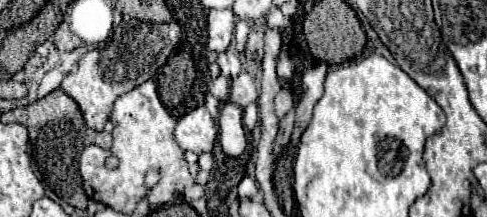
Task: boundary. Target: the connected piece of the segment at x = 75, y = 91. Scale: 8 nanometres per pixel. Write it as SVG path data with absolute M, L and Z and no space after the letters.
M133 19L121 23L113 29L113 35L105 43L101 43L97 49L87 51L81 57L77 71L65 75L61 89L79 105L85 125L95 131L103 131L115 99L125 91L131 91L133 87L141 85L143 81L155 77L155 73L165 65L179 37L181 29L175 21L159 25Z

